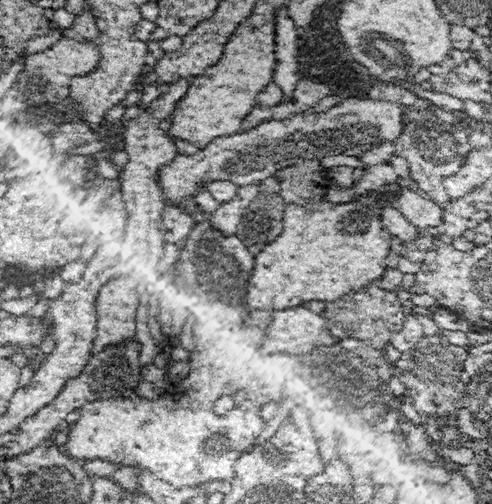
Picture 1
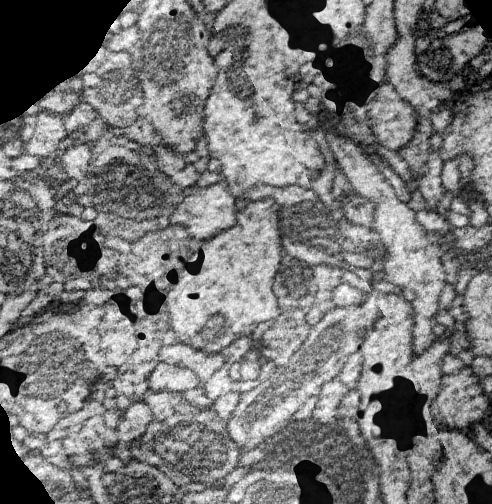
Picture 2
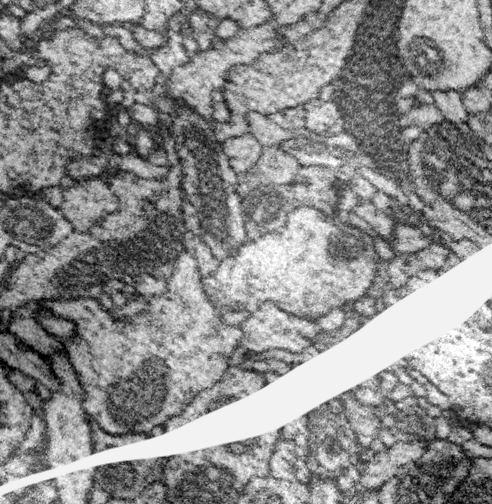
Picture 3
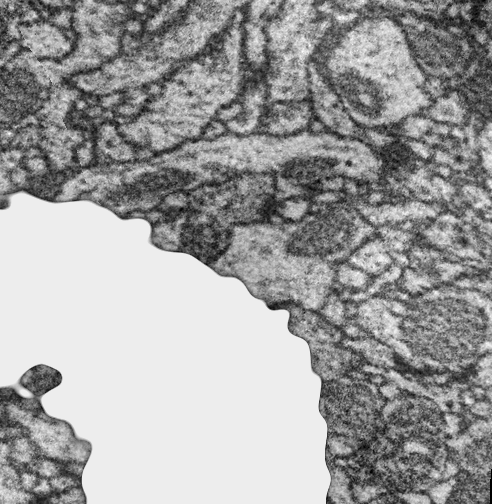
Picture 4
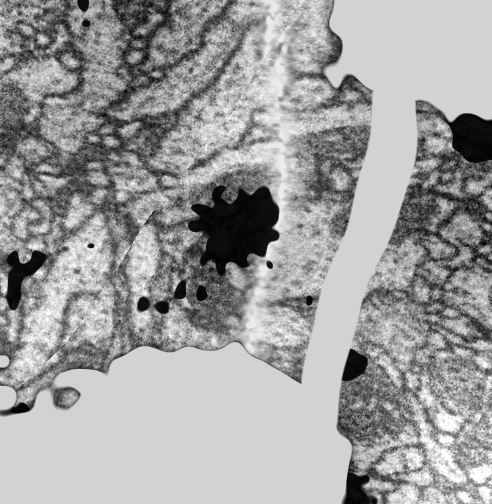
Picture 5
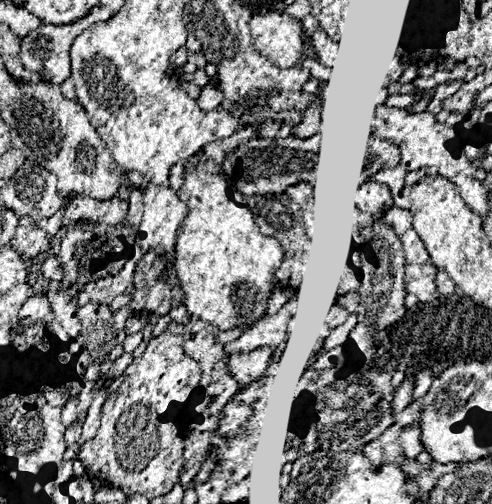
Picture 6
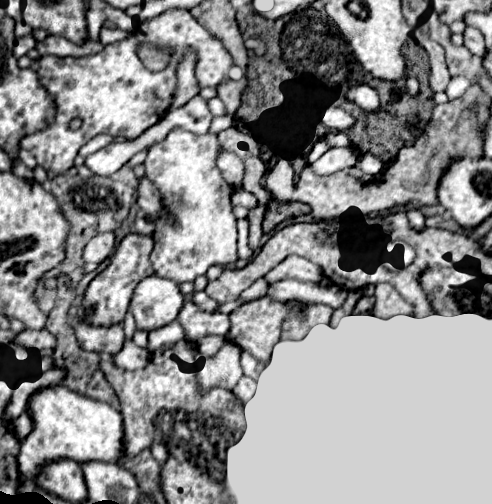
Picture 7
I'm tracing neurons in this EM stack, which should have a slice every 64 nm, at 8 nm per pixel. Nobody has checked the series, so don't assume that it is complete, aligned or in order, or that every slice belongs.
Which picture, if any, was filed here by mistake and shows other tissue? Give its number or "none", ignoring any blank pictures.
7

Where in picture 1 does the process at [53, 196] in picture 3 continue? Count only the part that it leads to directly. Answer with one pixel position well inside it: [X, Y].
[72, 273]

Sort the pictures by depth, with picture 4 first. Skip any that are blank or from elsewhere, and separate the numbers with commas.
4, 5, 1, 2, 6, 3

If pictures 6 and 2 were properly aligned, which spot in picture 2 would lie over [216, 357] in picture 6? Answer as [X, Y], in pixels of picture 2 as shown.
[157, 352]

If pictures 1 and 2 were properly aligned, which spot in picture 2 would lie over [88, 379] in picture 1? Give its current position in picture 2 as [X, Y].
[372, 41]

